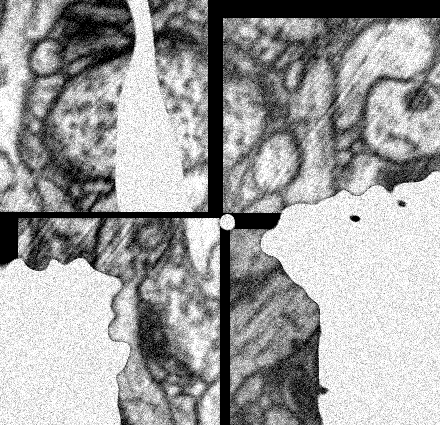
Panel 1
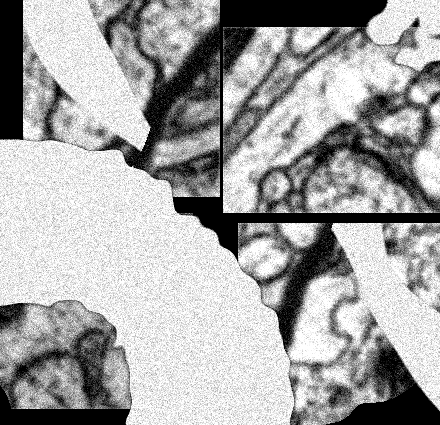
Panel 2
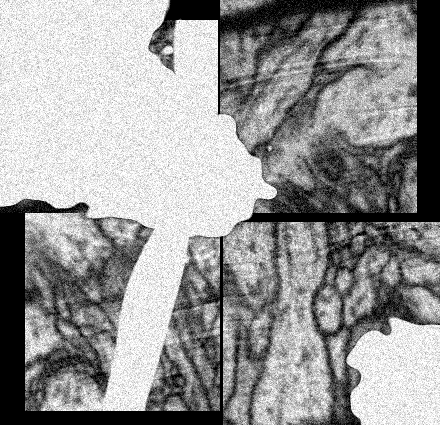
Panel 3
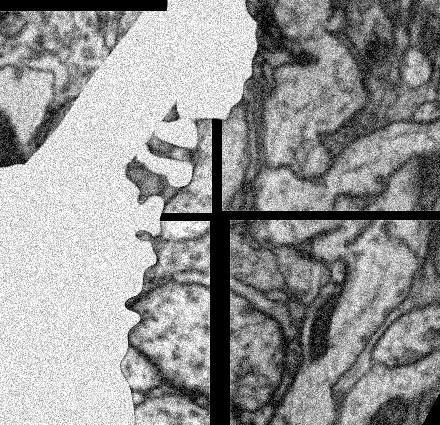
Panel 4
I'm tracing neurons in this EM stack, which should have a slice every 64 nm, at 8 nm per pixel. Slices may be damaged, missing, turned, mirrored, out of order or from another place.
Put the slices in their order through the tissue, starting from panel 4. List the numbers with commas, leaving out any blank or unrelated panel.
4, 3, 2, 1

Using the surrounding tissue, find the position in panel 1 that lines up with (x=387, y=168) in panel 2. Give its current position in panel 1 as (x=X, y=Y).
(x=93, y=179)

